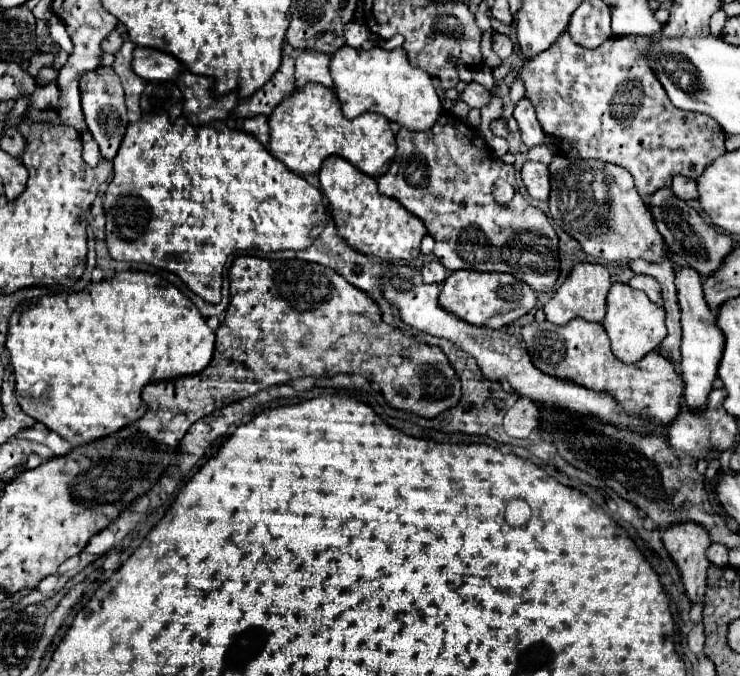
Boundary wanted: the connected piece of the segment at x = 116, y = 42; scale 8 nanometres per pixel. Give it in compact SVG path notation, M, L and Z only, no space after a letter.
M114 29L114 31L104 39L102 49L104 49L106 53L116 53L116 51L122 47L122 43L124 43L124 35L122 35L118 29Z

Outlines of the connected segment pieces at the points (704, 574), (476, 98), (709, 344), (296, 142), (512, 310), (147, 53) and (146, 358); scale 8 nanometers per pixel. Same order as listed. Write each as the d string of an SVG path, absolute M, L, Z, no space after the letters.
M686 521L680 525L670 525L664 531L662 541L682 571L686 593L692 603L700 601L708 587L708 533L704 533L702 525L692 525L692 521Z
M472 81L460 97L462 97L472 109L482 109L482 107L486 107L486 105L490 103L492 93L490 93L490 89L486 89L486 87L482 87L480 83L474 83L474 81Z
M676 265L674 273L676 273L678 303L682 309L682 345L680 345L682 363L680 363L680 367L682 367L682 379L686 383L684 403L690 409L702 409L708 393L712 391L712 383L716 379L720 353L724 349L724 337L720 335L720 329L714 323L716 313L712 313L704 301L702 277L688 265Z
M316 83L296 89L288 99L278 103L268 117L268 125L270 153L298 175L318 173L326 157L340 155L362 173L378 179L384 171L388 171L388 165L396 151L394 133L382 115L362 113L356 119L346 119L340 113L340 103L336 101L332 89Z
M452 271L438 295L440 305L460 317L462 321L478 327L500 329L510 325L514 319L526 315L536 305L534 291L520 279L508 273L480 273L480 271Z
M136 47L132 67L136 75L140 75L146 81L154 81L154 79L170 81L180 77L180 73L184 71L184 65L180 65L176 57L150 47Z
M125 271L116 273L109 279L90 283L86 289L76 291L76 293L50 293L40 297L34 305L22 309L20 313L10 317L10 329L8 329L8 339L6 339L6 349L10 351L10 363L14 367L16 375L16 397L20 401L20 407L26 415L32 419L44 423L50 431L56 431L60 437L64 437L72 447L90 443L94 439L106 437L110 433L116 433L124 425L140 419L146 413L146 403L142 401L142 387L152 383L152 381L164 381L164 379L174 379L180 375L188 373L200 373L212 359L214 353L214 333L206 325L206 319L200 315L196 305L174 285L164 280L157 274L150 274L142 271Z

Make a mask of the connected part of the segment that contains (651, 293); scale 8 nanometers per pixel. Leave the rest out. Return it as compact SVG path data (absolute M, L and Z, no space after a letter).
M636 275L634 279L628 281L628 285L632 285L632 289L640 289L648 295L650 301L654 301L656 305L664 307L664 299L662 299L662 287L660 283L654 279L654 277L648 277L648 275Z

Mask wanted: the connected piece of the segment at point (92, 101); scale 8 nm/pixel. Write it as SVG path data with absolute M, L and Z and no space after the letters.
M98 67L96 71L86 73L80 79L80 95L82 95L82 111L86 125L100 145L100 153L106 159L112 159L120 147L120 141L124 137L124 131L128 127L126 117L126 105L124 105L124 91L120 85L120 77L112 67Z

